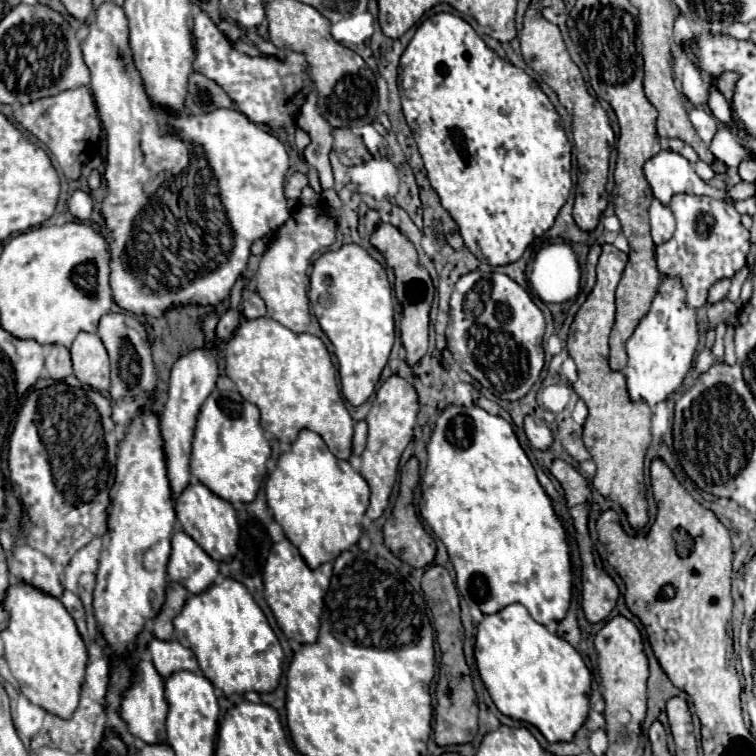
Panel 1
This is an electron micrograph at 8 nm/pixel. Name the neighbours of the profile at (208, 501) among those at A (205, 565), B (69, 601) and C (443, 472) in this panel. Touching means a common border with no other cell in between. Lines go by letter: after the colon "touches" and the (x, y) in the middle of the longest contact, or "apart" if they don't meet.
A: touches (199, 545)
B: apart
C: apart

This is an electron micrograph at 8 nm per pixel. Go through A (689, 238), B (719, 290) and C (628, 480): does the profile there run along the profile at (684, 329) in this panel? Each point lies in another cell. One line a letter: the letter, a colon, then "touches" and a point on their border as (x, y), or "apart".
A: touches (683, 288)
B: apart
C: touches (629, 393)

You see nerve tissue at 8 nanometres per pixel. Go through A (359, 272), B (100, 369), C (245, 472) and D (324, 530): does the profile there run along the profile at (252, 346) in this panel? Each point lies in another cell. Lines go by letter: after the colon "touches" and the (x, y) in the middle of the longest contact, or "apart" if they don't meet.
A: touches (339, 387)
B: apart
C: touches (256, 407)
D: touches (323, 440)

